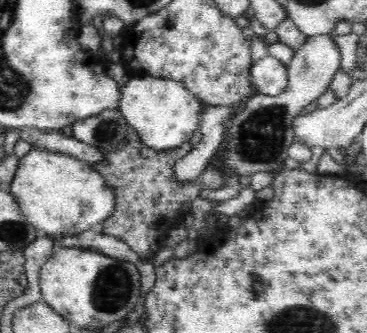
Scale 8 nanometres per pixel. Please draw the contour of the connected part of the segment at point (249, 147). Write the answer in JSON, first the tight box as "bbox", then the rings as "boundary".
{"bbox":[220,34,341,176],"boundary":[[[334,34],[317,35],[308,38],[302,48],[295,51],[294,57],[287,68],[288,88],[280,96],[267,96],[254,93],[252,98],[244,101],[244,108],[235,112],[226,128],[226,140],[220,146],[220,166],[226,172],[238,172],[240,176],[248,176],[260,170],[280,170],[282,162],[288,158],[288,148],[295,141],[292,120],[303,114],[304,106],[318,101],[318,98],[329,90],[335,74],[341,68],[341,50],[339,50]]]}

